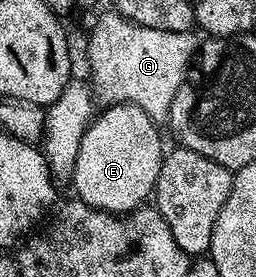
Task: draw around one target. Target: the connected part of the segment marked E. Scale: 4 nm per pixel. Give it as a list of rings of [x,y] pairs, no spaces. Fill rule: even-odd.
[[[112,103],[104,110],[97,112],[88,124],[88,130],[82,135],[82,143],[78,147],[76,166],[72,172],[71,188],[76,188],[75,196],[85,201],[91,209],[101,209],[104,213],[123,215],[139,209],[144,201],[153,196],[158,179],[160,164],[164,161],[165,146],[160,146],[160,133],[157,122],[152,120],[142,107]]]

